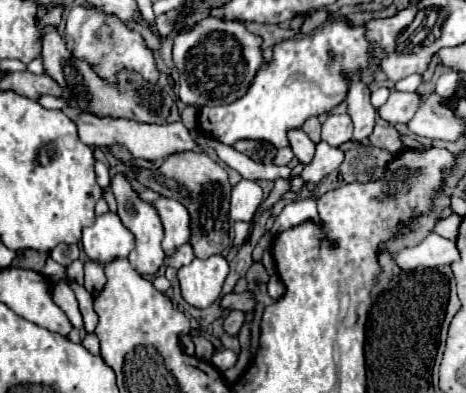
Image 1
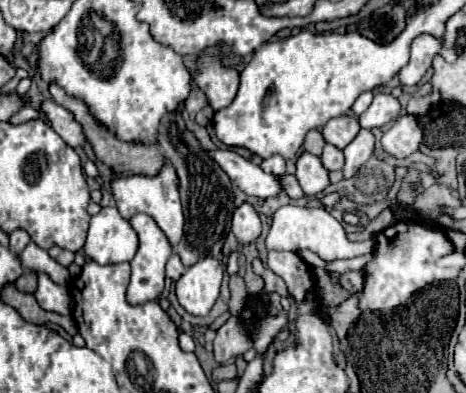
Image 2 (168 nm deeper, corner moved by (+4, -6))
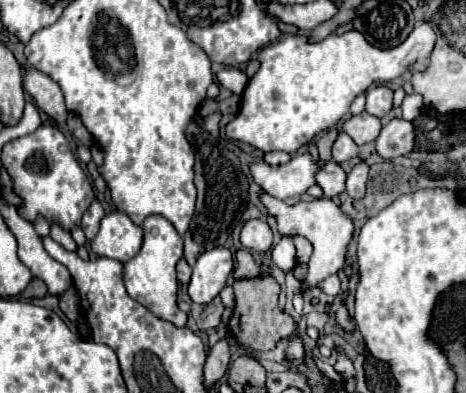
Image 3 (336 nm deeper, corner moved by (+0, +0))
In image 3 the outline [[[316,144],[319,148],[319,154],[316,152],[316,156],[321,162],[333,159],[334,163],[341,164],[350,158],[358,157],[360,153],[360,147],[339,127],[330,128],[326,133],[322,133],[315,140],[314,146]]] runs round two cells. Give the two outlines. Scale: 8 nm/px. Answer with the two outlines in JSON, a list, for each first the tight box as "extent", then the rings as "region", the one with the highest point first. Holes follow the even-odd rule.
[{"extent":[314,127,340,161],"region":[[[339,127],[330,128],[329,131],[322,133],[315,140],[314,146],[317,144],[317,148],[319,148],[319,154],[316,152],[319,161],[329,161],[332,159],[332,146],[336,142],[336,138],[338,138],[340,132]]]},{"extent":[332,131,360,164],"region":[[[341,131],[332,146],[332,159],[334,163],[341,164],[350,158],[358,157],[359,150],[360,147],[355,144],[354,140]]]}]

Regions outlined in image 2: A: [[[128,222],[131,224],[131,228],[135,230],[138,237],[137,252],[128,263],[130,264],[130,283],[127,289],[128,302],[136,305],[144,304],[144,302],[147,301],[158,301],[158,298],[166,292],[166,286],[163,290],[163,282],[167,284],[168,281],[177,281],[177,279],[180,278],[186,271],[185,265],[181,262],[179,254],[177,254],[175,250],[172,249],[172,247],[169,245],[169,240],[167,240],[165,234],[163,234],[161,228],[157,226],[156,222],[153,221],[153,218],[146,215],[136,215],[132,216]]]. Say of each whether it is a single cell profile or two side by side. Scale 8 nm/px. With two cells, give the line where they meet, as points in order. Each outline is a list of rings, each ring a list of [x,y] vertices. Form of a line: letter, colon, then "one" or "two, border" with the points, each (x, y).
A: two, border (174, 251), (165, 263), (165, 278), (167, 281)

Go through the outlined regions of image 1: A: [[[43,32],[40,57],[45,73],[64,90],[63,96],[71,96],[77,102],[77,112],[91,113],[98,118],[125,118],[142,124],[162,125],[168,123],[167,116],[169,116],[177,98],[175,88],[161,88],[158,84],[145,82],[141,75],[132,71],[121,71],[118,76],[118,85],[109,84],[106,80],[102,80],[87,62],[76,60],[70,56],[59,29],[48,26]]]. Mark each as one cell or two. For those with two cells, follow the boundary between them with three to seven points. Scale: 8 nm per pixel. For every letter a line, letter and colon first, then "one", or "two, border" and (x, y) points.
A: one

